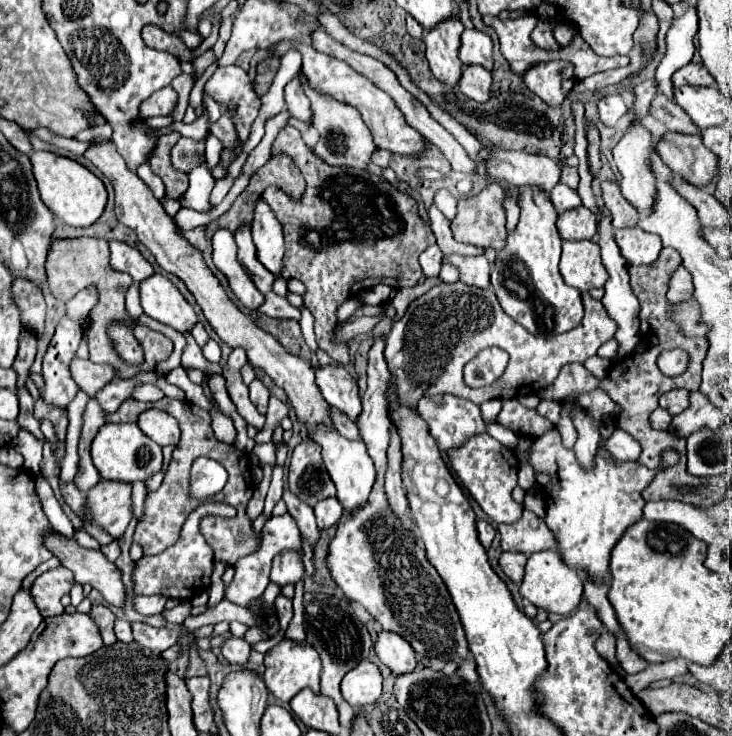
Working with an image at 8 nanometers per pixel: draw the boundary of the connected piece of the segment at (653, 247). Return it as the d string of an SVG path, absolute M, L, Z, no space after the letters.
M621 228L615 232L615 242L621 250L621 256L629 264L651 264L659 258L661 238L657 234L643 232L641 228Z

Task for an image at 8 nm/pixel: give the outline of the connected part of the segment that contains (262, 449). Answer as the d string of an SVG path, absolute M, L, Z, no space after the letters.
M273 442L255 444L255 446L253 446L253 454L257 454L257 458L259 458L263 464L275 464L275 446L273 446Z

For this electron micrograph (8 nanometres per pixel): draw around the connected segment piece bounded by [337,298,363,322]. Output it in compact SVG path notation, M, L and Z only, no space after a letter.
M349 298L349 300L345 300L341 306L339 306L339 310L337 310L337 320L339 322L347 322L347 318L357 310L357 308L361 308L363 304L359 302L359 300L355 300L355 298Z

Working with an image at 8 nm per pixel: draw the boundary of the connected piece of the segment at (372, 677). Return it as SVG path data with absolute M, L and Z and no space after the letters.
M363 660L343 678L341 692L351 706L365 706L381 696L381 682L379 668L369 660Z

